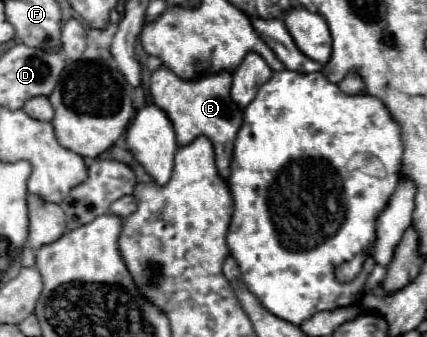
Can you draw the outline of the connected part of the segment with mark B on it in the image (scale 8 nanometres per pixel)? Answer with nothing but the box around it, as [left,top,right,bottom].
[149,66,243,180]

